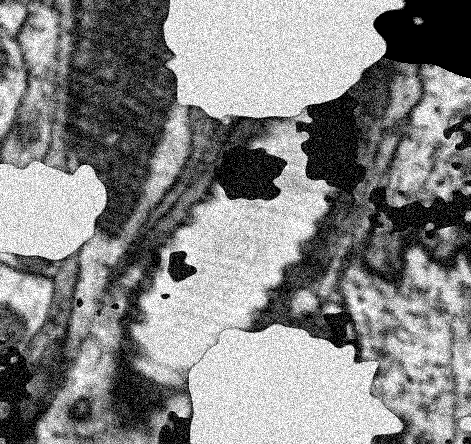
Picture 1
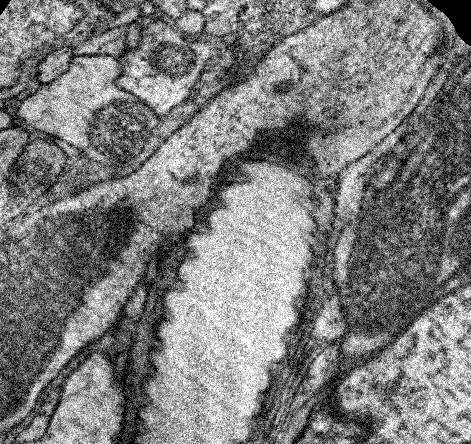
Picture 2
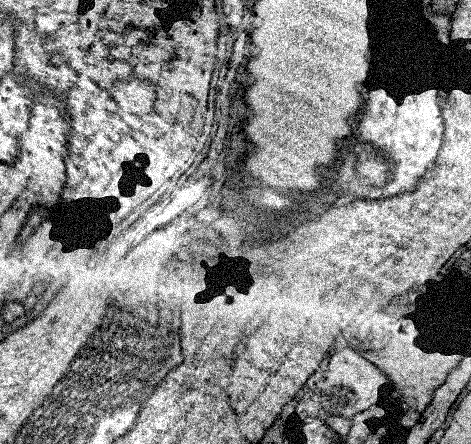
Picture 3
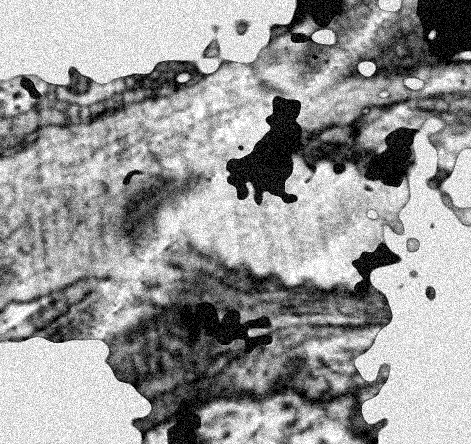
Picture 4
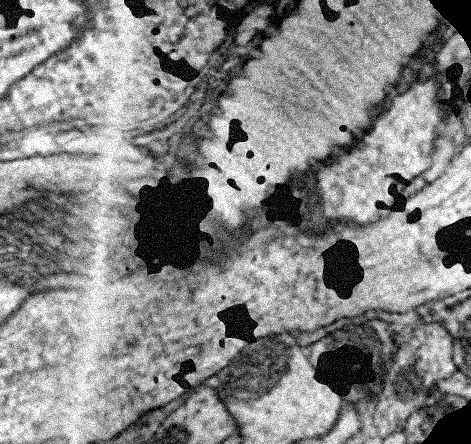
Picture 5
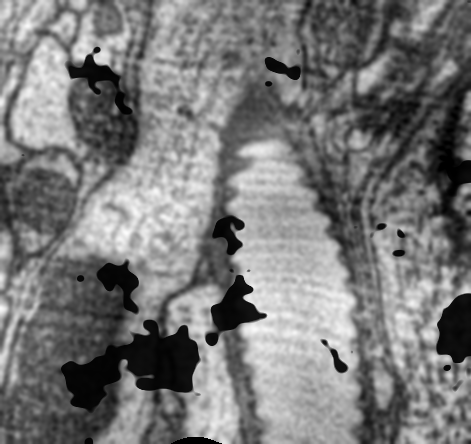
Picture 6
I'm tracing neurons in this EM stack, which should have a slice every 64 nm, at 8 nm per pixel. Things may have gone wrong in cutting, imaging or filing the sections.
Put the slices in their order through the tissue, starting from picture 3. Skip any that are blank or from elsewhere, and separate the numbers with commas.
3, 5, 6, 4, 2, 1

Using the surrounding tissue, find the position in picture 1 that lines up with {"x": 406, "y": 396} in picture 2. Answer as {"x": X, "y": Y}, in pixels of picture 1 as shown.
{"x": 403, "y": 341}

